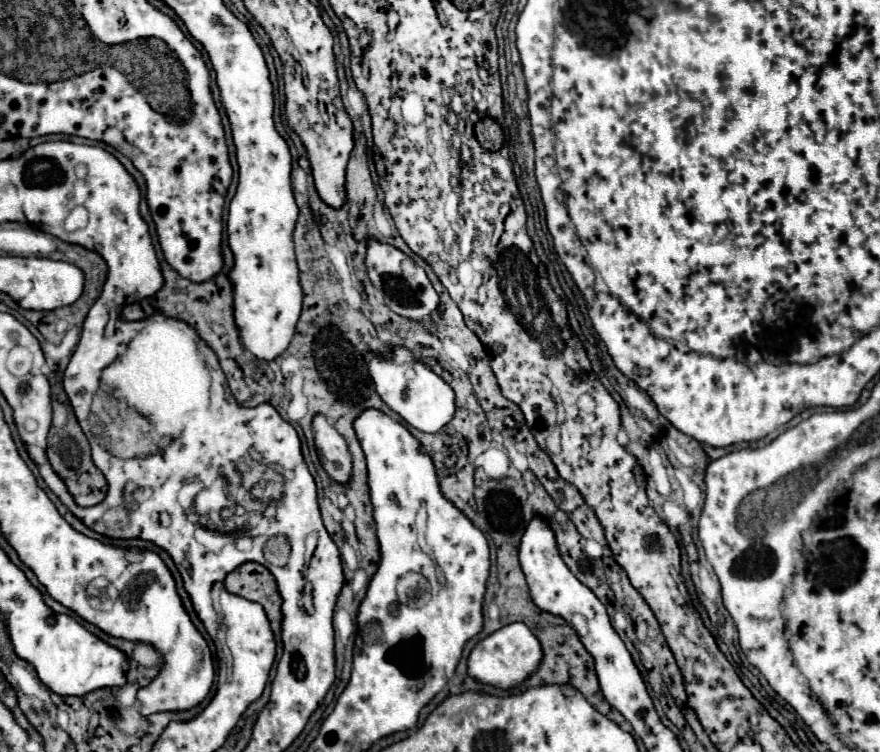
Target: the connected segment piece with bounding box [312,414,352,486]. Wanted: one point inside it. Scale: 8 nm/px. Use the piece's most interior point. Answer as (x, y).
(334, 454)

